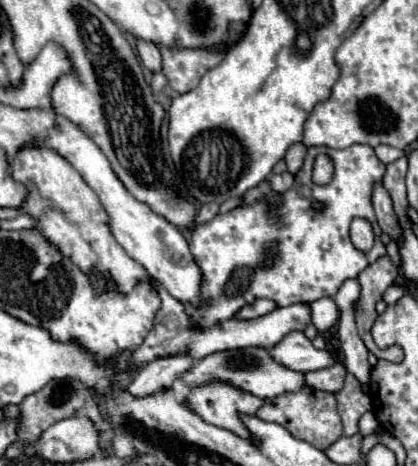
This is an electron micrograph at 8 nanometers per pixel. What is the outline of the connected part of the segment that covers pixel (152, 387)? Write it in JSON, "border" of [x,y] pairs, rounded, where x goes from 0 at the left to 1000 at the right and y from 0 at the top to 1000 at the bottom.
{"border":[[[371,770],[371,779],[356,779],[337,800],[318,805],[304,839],[328,856],[400,839],[443,796],[457,792],[457,783],[462,770]]]}

